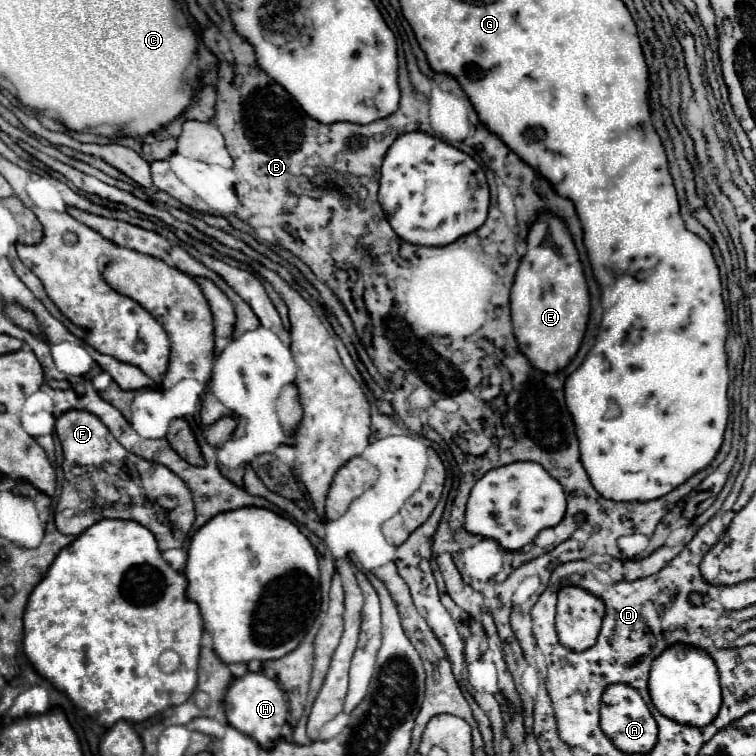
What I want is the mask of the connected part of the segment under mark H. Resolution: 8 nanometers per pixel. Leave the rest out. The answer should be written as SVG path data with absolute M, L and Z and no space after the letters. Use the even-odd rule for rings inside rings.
M248 672L244 678L234 680L226 692L224 708L226 708L228 724L232 728L236 728L238 732L256 740L260 744L260 748L264 748L264 750L268 750L268 748L272 748L272 744L276 744L276 740L280 738L280 728L286 724L286 716L288 716L288 704L286 704L284 692L280 690L276 680L270 680L262 672L260 674Z

